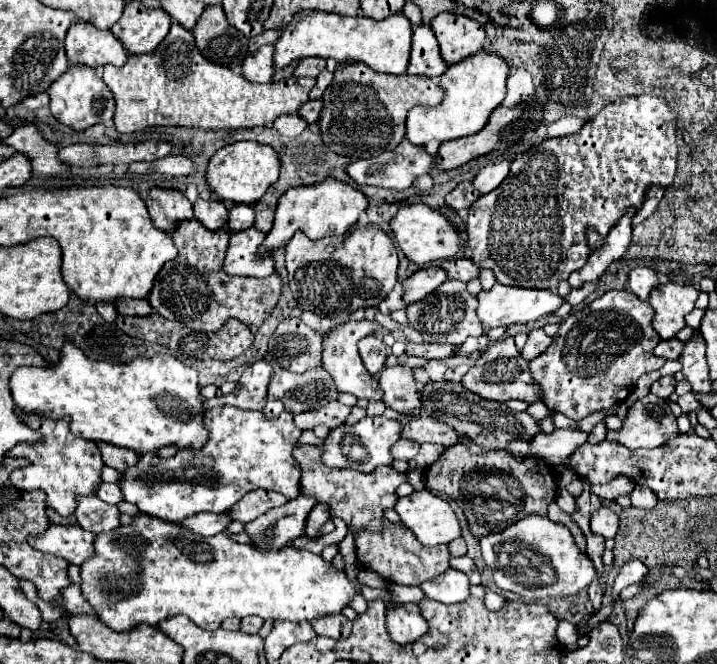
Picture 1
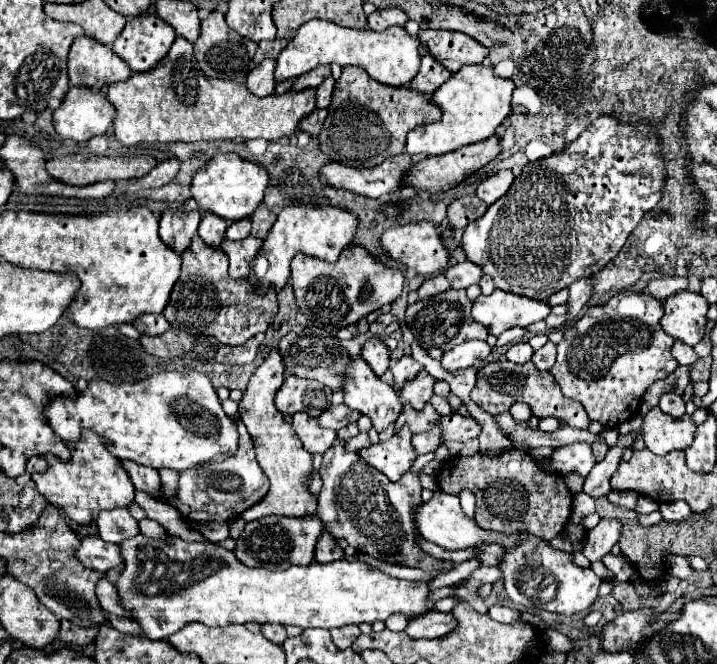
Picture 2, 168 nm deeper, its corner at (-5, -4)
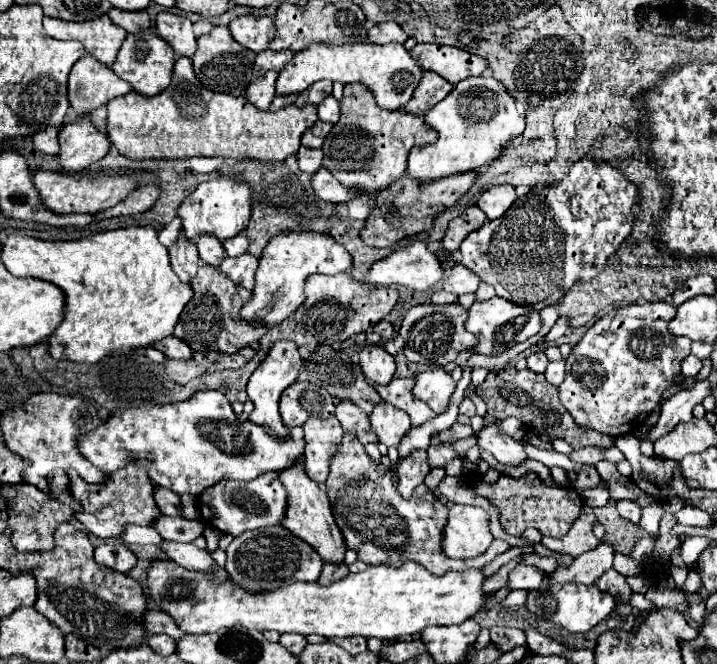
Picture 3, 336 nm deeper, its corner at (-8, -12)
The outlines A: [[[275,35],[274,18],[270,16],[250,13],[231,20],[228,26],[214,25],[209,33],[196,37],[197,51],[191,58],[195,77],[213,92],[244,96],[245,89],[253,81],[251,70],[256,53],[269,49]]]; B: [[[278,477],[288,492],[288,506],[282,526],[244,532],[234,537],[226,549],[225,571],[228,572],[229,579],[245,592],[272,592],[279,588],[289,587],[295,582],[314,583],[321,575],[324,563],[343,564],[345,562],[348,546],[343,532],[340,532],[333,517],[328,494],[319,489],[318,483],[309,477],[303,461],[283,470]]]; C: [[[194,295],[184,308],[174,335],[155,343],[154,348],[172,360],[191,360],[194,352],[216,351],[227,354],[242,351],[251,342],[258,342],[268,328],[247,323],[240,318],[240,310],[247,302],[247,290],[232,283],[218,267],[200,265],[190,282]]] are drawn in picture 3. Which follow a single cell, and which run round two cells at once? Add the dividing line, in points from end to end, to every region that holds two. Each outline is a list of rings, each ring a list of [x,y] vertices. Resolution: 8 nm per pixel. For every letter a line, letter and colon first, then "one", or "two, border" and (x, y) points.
A: two, border (228, 26), (230, 35), (255, 53)
B: two, border (282, 524), (288, 531), (300, 537), (318, 555), (323, 563)
C: two, border (174, 336), (182, 339), (194, 351)

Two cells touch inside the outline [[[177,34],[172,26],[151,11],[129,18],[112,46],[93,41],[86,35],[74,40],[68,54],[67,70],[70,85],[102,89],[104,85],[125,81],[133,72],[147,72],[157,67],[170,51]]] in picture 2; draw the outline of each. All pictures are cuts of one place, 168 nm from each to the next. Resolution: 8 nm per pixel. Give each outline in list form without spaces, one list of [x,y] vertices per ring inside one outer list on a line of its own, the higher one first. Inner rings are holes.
[[[151,11],[129,18],[111,50],[124,60],[132,73],[147,72],[168,54],[175,38],[177,34],[172,26]]]
[[[86,35],[74,40],[68,54],[70,85],[102,89],[104,85],[130,78],[130,69],[110,46],[93,41]]]

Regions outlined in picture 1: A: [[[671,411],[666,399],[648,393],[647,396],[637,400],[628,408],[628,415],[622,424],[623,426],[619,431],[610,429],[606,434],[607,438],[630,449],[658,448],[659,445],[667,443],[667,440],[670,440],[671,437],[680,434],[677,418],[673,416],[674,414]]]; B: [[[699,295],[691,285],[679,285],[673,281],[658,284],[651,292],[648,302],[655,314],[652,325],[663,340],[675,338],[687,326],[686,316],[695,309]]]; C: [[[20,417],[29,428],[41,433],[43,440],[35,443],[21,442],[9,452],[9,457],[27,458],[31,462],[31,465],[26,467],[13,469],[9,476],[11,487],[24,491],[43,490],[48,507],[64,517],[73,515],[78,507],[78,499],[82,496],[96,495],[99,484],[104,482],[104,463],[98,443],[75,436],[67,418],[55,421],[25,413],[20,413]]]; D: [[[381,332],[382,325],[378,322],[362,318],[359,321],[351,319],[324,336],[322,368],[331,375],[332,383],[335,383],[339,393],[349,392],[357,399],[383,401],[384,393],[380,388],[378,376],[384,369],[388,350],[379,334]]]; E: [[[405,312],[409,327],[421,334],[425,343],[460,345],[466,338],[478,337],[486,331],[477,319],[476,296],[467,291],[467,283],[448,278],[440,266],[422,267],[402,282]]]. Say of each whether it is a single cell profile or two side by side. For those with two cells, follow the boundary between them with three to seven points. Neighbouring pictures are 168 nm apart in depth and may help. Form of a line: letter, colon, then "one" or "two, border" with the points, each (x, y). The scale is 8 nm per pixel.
A: one
B: one
C: one
D: two, border (378, 334), (371, 332), (357, 343), (357, 353), (362, 364), (372, 375), (377, 376)
E: two, border (448, 278), (421, 299), (412, 301), (405, 306)

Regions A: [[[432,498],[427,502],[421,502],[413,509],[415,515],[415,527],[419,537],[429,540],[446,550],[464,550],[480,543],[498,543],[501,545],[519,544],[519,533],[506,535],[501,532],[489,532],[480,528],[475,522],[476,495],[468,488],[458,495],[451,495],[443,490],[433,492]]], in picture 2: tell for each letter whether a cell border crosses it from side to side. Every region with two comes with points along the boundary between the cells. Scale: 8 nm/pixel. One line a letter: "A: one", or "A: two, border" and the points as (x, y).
A: two, border (457, 495), (462, 511), (473, 517)

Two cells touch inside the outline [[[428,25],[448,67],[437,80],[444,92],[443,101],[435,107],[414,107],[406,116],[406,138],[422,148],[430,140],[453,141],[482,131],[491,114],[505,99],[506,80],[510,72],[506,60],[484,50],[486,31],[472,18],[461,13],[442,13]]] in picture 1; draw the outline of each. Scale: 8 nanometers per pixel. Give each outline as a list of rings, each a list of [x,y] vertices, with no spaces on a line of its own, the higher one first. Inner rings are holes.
[[[442,13],[428,24],[448,66],[484,50],[486,31],[477,21],[461,13]]]
[[[487,50],[479,51],[457,64],[448,66],[437,80],[444,92],[443,101],[435,107],[414,107],[407,114],[407,140],[423,148],[430,140],[453,141],[482,131],[491,114],[505,99],[509,72],[506,60]]]

